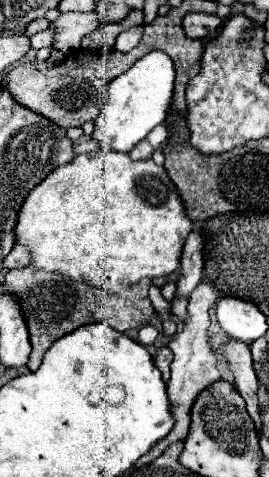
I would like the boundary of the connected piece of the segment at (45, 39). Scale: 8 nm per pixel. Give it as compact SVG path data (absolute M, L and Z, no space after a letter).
M44 30L44 32L38 32L38 34L34 34L34 36L30 38L30 46L32 46L34 50L40 50L40 48L44 48L44 46L52 46L52 40L54 40L52 32L50 32L50 30Z

